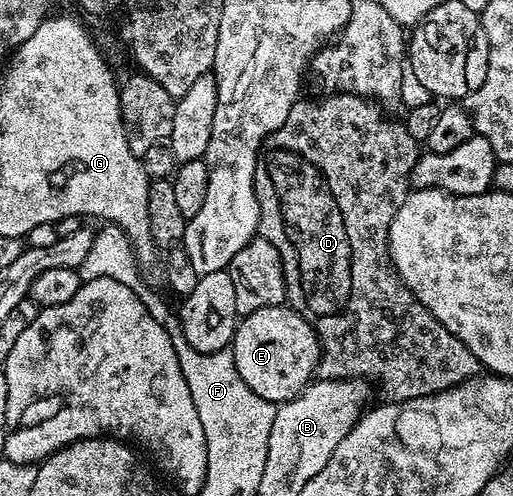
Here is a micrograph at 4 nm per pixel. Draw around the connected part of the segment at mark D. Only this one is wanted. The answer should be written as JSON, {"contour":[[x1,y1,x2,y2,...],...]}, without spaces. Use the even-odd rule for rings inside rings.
{"contour":[[328,93,323,96,325,99,307,99,301,97,297,99,296,104,290,109,290,117,274,133,270,133,265,139,262,155,266,162,263,164,264,173,268,173,268,179,272,183,272,191,278,201,278,211,282,221,282,233,284,239,296,259,296,267,292,270,298,277,298,287,304,297,306,309,316,315,316,317,306,317,310,326,312,326,317,335,320,336,320,366,318,368,319,378,322,379,362,379,373,381,377,379,380,387,384,390,383,398,388,401,399,401,401,399,417,399,423,395,432,395,436,391,445,391,451,387,457,387,460,383,465,383,468,379,474,379,481,374,482,368,478,357,466,349,426,305,422,305,414,297,414,293,404,282,400,275,392,266,392,258,388,256,388,230,402,205,408,200,410,194,410,180,412,170,422,154,421,144,410,135,406,125,399,119,391,119,388,115,383,115,381,104,366,99,362,95,342,95,339,93]]}

